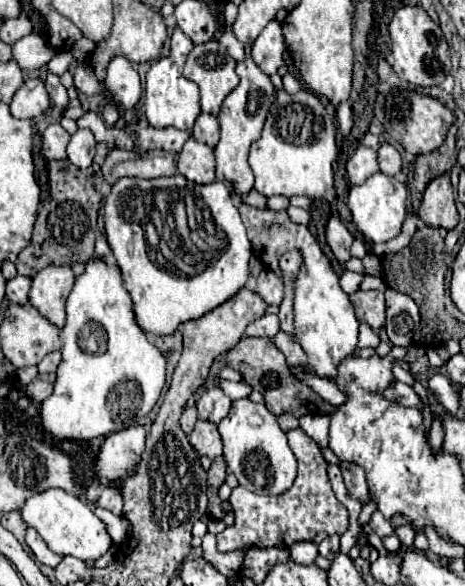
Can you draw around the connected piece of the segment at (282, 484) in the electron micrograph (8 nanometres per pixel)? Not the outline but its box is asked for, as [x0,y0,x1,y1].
[219,399,297,495]

